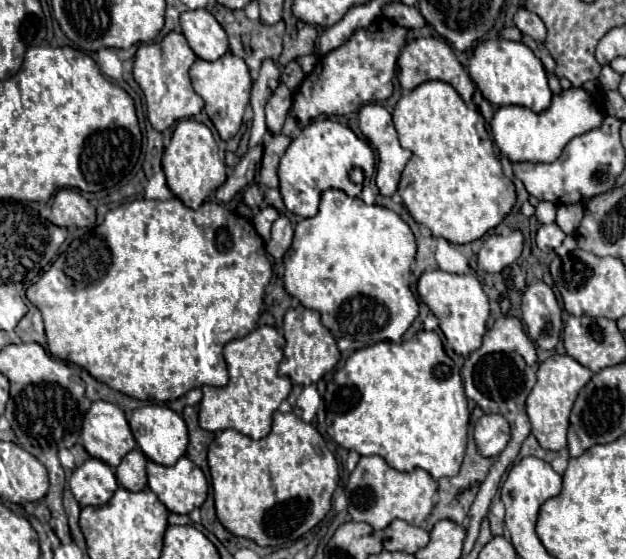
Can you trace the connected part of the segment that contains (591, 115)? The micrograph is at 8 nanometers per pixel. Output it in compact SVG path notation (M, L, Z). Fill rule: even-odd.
M569 88L569 90L561 90L559 94L553 94L551 106L543 112L533 112L525 106L501 106L497 108L493 120L491 120L491 134L495 140L495 146L501 150L501 154L505 154L511 162L555 162L561 154L561 150L565 148L565 144L579 134L585 134L589 130L595 130L601 126L603 122L603 112L601 112L601 94L591 94L585 88Z

